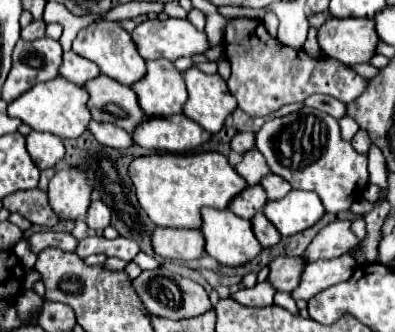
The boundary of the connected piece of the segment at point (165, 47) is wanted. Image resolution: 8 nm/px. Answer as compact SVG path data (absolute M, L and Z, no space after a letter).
M168 18L164 22L146 20L136 26L132 40L144 60L166 58L174 62L182 56L190 58L194 54L204 54L210 48L204 32L196 30L188 20L176 18Z

